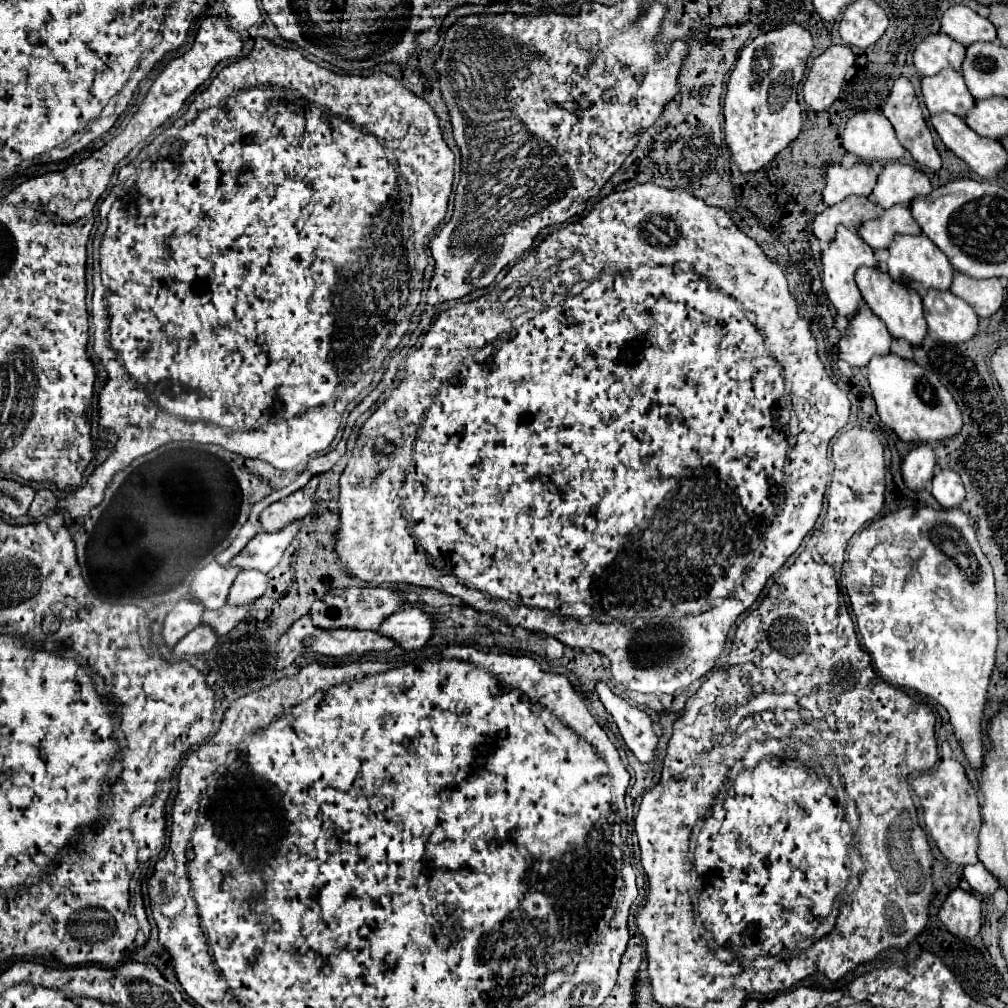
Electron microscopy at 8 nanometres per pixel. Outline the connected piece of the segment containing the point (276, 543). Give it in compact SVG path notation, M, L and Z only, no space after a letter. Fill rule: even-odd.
M302 520L292 522L290 526L274 532L274 534L258 532L246 544L246 548L230 562L230 566L238 568L240 572L244 572L244 570L258 570L258 572L264 572L264 574L270 572L280 562L284 550L288 548L292 538L298 534L300 526L302 526Z

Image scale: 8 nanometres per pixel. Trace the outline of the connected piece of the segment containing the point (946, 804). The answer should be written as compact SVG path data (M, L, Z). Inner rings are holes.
M944 758L936 770L924 772L912 782L914 792L924 808L924 824L928 836L938 850L954 864L968 866L978 862L978 830L980 830L980 802L974 786L966 778L964 766L956 758Z

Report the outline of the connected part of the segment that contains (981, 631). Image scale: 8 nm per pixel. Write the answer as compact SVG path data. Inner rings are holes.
M908 506L872 520L852 538L842 576L862 642L872 656L878 676L894 686L914 688L936 698L936 702L948 710L954 734L960 740L968 762L980 776L980 760L984 756L980 722L988 680L994 668L998 620L992 566L978 546L968 516L958 508L938 510L932 506Z

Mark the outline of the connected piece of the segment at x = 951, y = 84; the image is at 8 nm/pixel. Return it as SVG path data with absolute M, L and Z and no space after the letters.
M940 70L940 74L922 78L920 86L924 104L932 114L952 112L964 116L974 106L974 98L958 70Z

